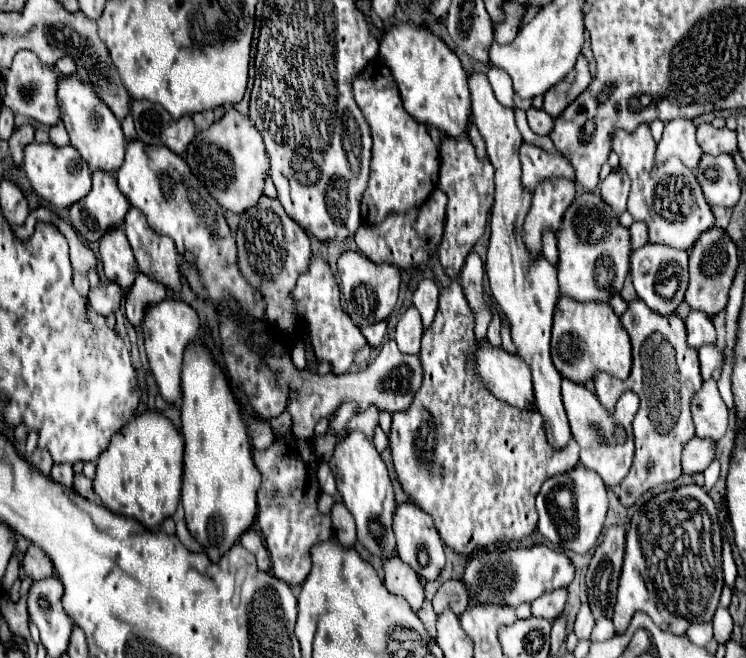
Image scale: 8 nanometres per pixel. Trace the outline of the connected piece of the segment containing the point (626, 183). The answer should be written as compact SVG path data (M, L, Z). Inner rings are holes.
M614 168L610 176L600 182L602 200L612 208L612 212L616 212L616 216L622 216L626 212L628 192L630 192L630 180L622 168Z

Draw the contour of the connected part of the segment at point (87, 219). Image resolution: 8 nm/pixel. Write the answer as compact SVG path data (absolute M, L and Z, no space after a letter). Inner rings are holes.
M108 172L92 174L92 190L80 202L70 206L72 226L88 242L98 242L112 226L120 226L130 204L116 186L116 178Z

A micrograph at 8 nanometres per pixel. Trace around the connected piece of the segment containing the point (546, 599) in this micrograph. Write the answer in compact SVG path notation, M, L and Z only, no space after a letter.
M554 590L532 602L532 614L536 618L546 618L552 622L564 614L566 604L568 604L568 590Z

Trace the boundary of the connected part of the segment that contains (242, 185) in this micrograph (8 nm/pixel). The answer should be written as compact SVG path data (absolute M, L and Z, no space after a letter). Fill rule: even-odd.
M228 108L218 122L194 136L184 160L188 162L192 174L196 174L196 178L204 184L210 196L226 212L242 214L244 210L258 204L268 172L268 158L262 136L248 116L242 116L234 108Z

